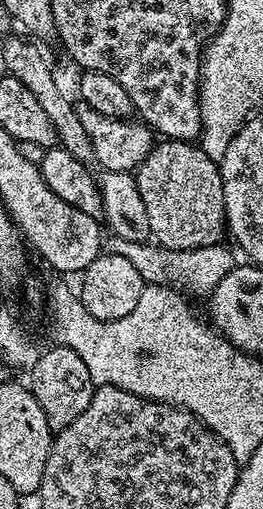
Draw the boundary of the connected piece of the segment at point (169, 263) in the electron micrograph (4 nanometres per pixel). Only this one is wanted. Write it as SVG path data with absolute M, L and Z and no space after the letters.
M112 235L109 240L109 243L108 240L106 243L106 251L110 254L126 257L135 269L138 269L145 284L166 283L179 285L185 292L205 291L205 293L211 293L232 272L234 266L232 255L227 251L227 246L224 245L199 247L189 251L171 251L169 247L161 247L152 241L131 243L117 235Z

